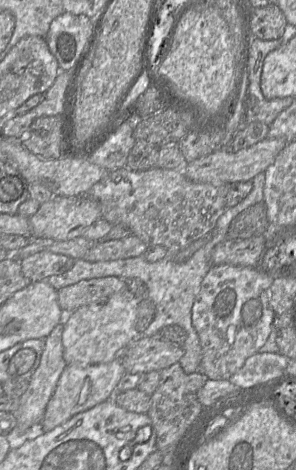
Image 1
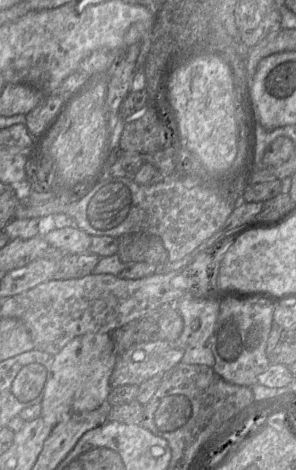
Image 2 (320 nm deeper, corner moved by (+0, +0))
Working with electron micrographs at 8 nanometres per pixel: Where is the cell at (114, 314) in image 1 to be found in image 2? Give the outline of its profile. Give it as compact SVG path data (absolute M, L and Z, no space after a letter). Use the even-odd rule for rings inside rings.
M86 333L75 337L54 356L51 375L41 402L41 417L53 427L74 414L97 409L107 401L110 376L118 354L110 333Z

